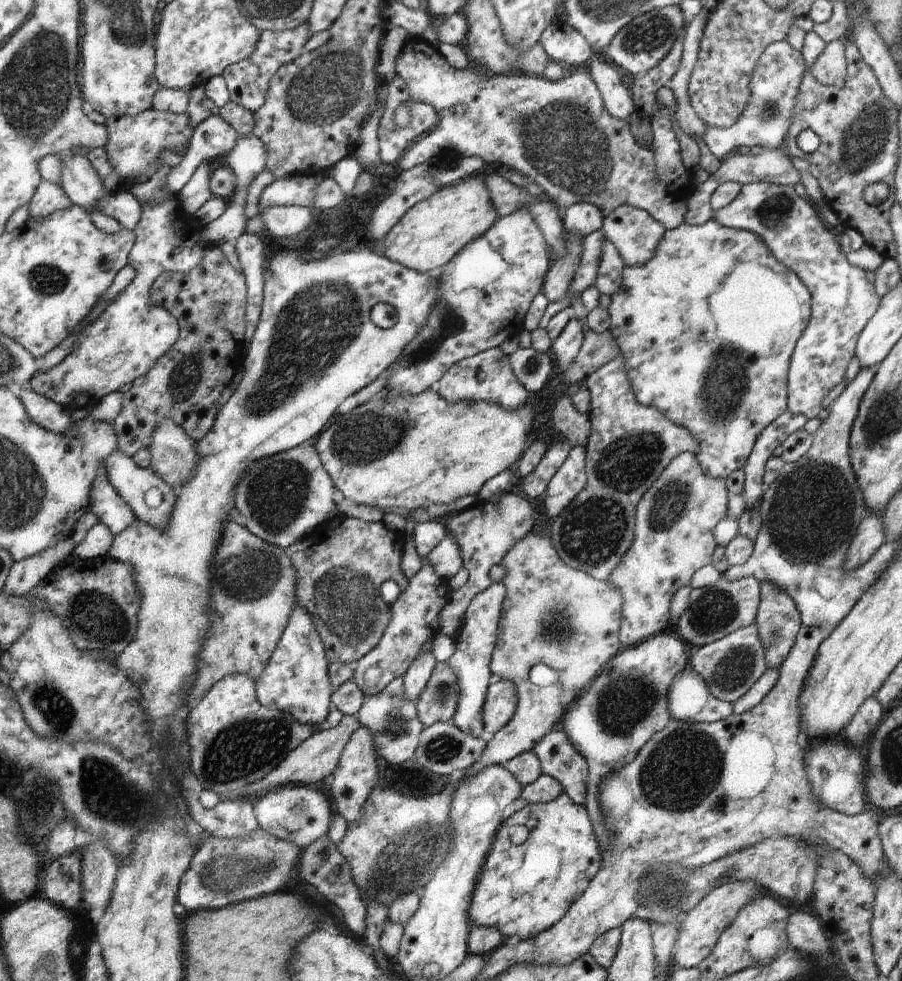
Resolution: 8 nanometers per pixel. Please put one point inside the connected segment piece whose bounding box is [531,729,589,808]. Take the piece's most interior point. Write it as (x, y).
(558, 757)

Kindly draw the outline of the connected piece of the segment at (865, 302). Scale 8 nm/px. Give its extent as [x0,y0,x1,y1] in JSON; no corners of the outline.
[713,183,881,420]

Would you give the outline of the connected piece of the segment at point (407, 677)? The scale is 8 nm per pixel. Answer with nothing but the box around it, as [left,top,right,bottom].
[403,650,437,704]

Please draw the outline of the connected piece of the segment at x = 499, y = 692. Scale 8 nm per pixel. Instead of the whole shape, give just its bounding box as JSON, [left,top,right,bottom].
[483,679,517,737]

